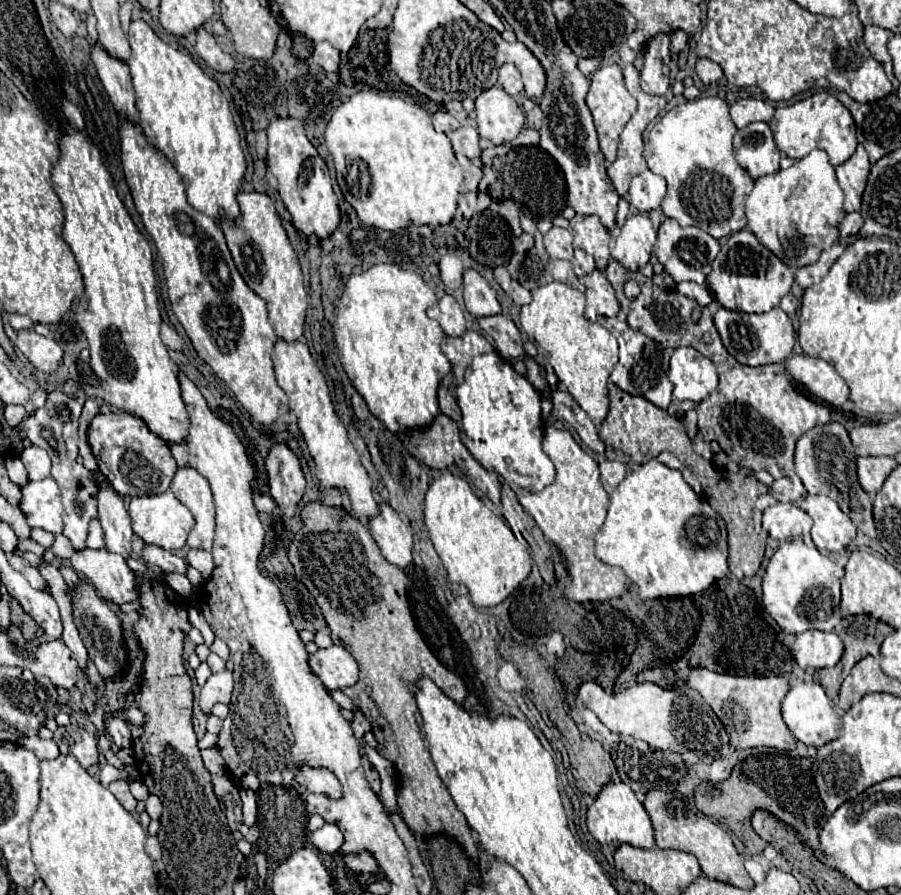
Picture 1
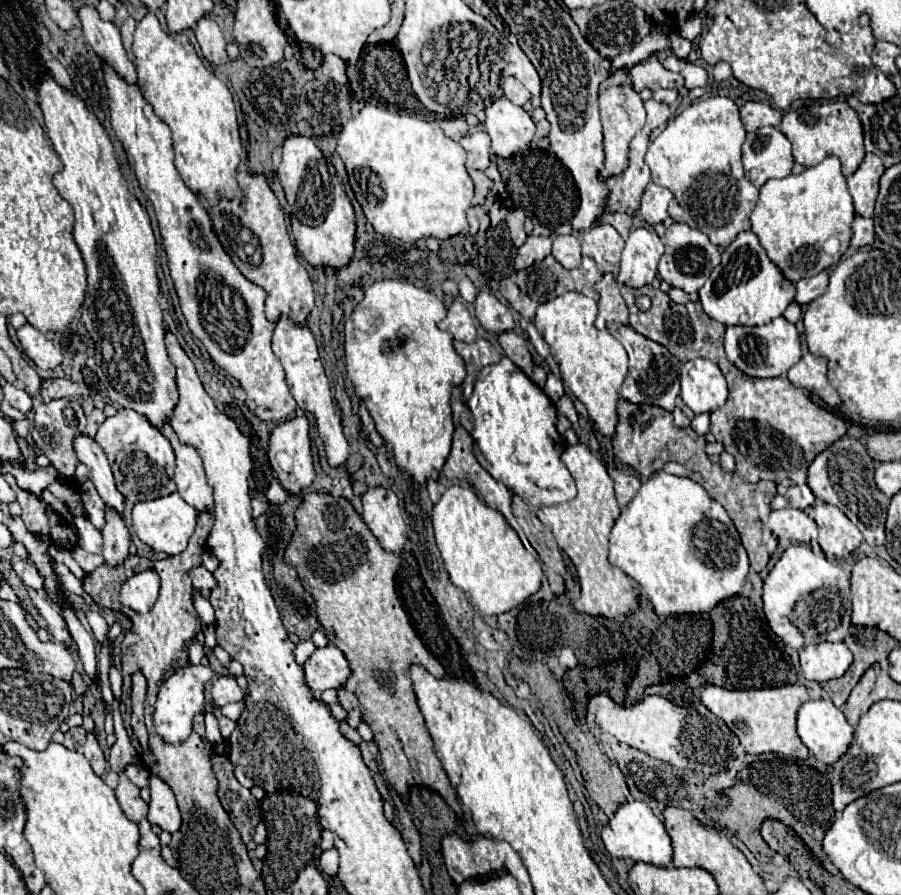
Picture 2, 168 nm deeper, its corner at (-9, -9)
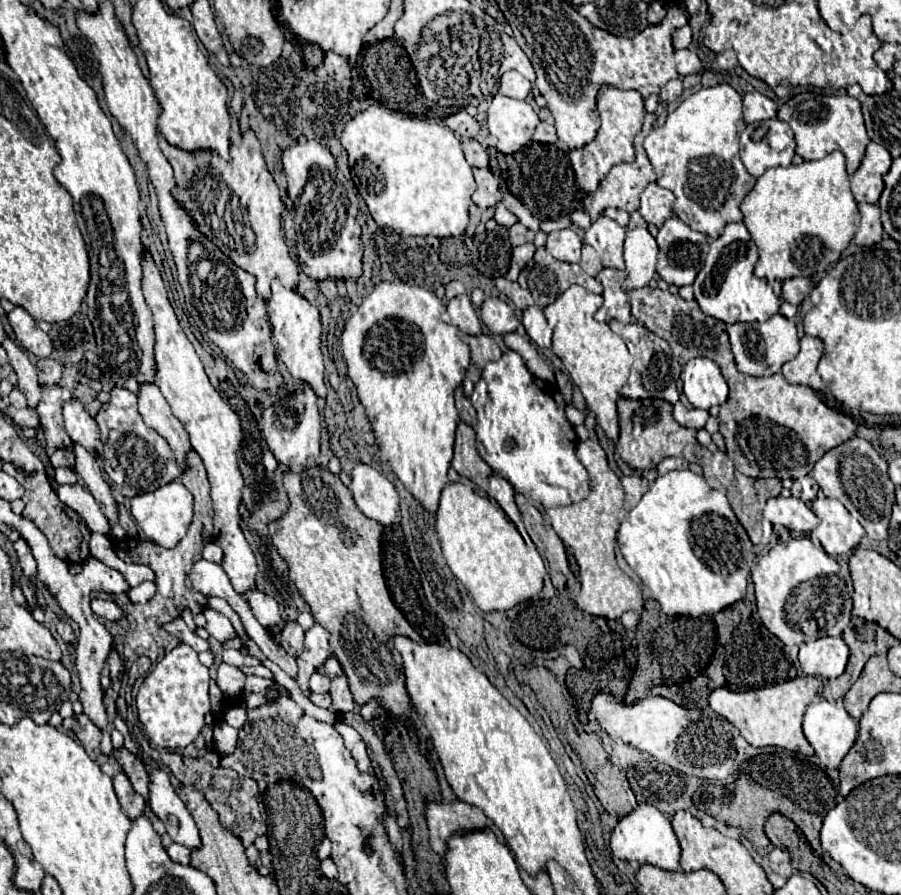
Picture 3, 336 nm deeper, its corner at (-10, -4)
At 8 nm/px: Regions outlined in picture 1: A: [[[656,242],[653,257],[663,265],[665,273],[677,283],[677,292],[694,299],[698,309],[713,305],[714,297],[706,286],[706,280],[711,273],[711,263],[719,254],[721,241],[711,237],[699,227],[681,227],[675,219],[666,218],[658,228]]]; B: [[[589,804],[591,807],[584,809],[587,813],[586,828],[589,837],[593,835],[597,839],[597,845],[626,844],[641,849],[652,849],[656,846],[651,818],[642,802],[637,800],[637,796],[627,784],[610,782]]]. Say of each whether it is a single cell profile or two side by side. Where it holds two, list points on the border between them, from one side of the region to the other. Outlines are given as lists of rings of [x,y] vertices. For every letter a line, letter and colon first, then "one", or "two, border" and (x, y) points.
A: two, border (677, 284), (684, 280), (705, 284)
B: one

